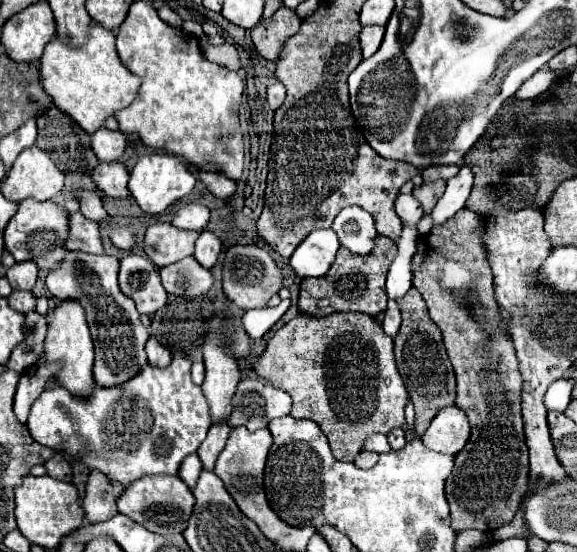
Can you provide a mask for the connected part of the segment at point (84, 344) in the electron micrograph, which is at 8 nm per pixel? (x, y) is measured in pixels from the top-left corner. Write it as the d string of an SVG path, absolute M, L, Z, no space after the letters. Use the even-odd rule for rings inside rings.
M63 301L55 311L47 315L47 337L45 337L45 351L43 357L47 363L61 361L61 369L55 373L55 381L65 387L73 397L87 399L93 393L95 379L93 379L93 341L85 321L85 311L75 301Z

